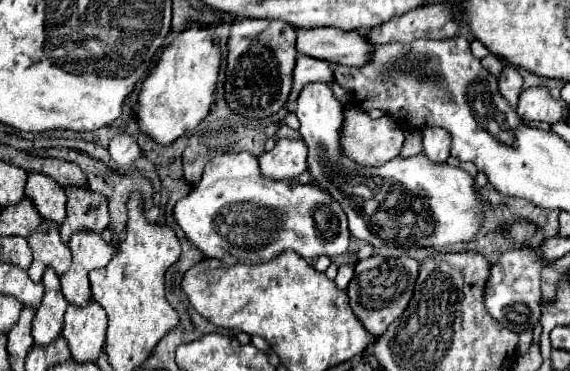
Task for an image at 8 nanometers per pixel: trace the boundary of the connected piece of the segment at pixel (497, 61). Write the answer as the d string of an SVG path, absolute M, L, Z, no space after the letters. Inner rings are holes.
M490 53L488 57L484 57L484 59L482 59L482 65L484 65L484 69L486 69L486 71L490 71L494 77L500 77L500 73L502 73L502 69L504 69L504 67L502 67L502 65L504 65L504 61L502 61L500 57L492 55L492 53Z

